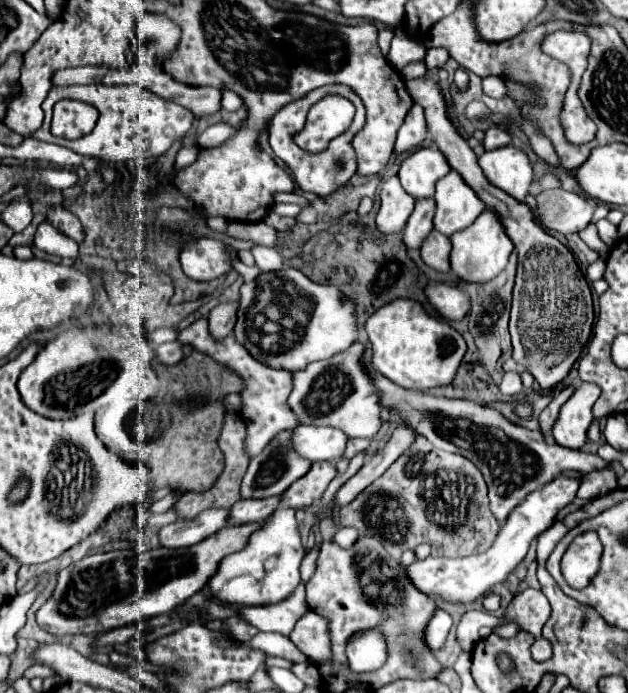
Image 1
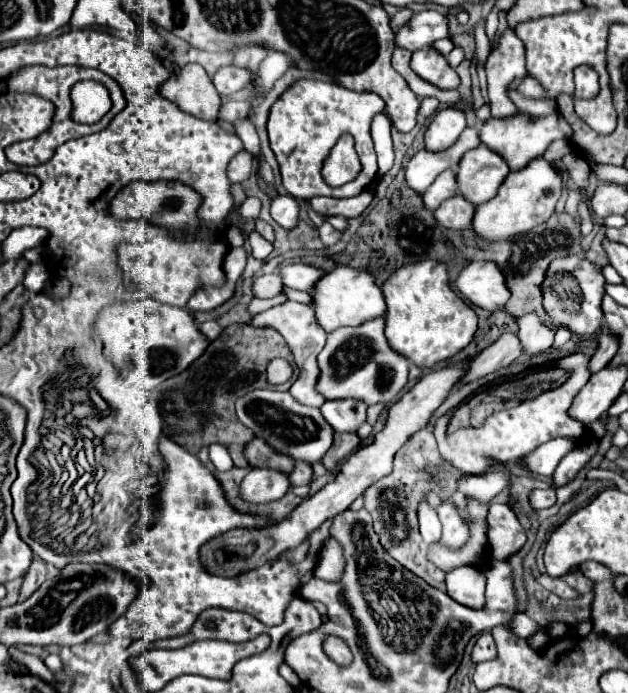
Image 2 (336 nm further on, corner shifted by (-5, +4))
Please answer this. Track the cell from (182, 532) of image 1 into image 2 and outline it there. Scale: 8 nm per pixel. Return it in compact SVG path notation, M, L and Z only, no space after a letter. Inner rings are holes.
M255 467L241 483L241 497L251 503L275 501L275 499L281 499L289 491L289 487L291 487L291 481L287 473Z

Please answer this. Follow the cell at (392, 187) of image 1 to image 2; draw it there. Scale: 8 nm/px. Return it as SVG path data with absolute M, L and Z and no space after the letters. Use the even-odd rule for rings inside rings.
M467 127L461 137L457 139L455 145L451 145L449 149L445 151L439 151L439 153L433 153L433 151L417 151L411 161L409 161L409 167L407 167L407 183L411 189L419 191L419 195L425 193L425 189L435 181L435 177L449 169L449 167L455 167L461 157L479 147L479 135L477 135L477 129L473 127Z

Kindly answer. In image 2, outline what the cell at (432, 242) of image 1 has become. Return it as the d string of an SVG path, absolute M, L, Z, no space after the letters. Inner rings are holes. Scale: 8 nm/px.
M455 195L451 199L447 199L439 209L435 209L435 217L437 221L447 227L447 229L467 229L473 221L473 213L475 213L475 205L467 199L463 199L463 195Z

